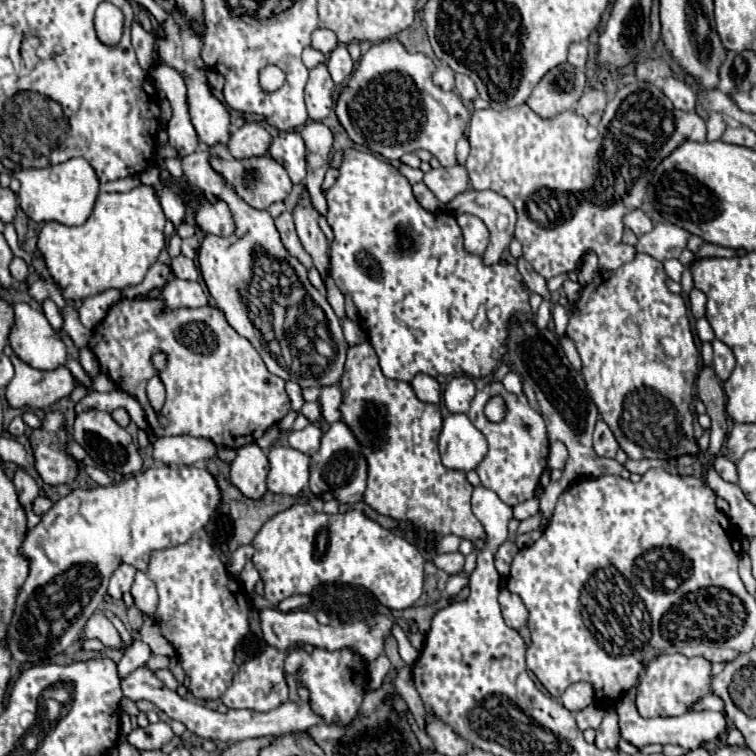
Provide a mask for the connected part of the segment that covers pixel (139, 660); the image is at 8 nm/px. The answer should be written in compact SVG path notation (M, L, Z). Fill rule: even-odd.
M135 640L133 646L125 650L125 654L121 656L121 660L119 660L119 664L117 664L119 676L121 676L121 678L123 678L123 676L129 676L135 668L145 666L147 660L149 660L149 656L151 656L151 648L149 648L143 640Z

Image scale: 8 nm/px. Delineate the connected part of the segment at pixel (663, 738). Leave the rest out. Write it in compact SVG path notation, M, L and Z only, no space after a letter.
M625 694L619 700L619 734L623 740L627 740L629 744L633 744L635 748L643 748L647 744L677 744L683 750L691 750L697 748L705 742L711 742L715 738L719 738L721 732L725 732L727 724L725 724L725 714L721 712L687 712L683 716L675 716L675 718L643 718L639 716L633 698L629 694Z

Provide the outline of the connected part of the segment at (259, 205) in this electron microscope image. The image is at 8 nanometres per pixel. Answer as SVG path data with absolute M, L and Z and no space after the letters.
M261 156L261 158L247 158L247 160L235 160L235 158L211 158L211 168L221 172L229 184L233 184L235 192L251 204L251 208L257 210L267 210L275 202L283 202L289 192L291 192L291 180L281 164L277 164L271 156Z

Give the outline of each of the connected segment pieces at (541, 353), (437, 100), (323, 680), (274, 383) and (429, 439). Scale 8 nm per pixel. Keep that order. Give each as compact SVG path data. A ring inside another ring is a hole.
M513 324L509 330L509 352L505 360L509 360L513 364L513 372L521 376L527 398L537 400L539 410L543 412L543 416L547 416L549 440L561 440L569 450L563 478L551 482L541 496L541 514L543 514L543 522L547 522L553 514L557 498L571 484L577 484L579 480L587 480L587 478L599 478L605 474L621 474L623 466L613 458L601 458L593 452L591 434L599 418L599 412L587 392L583 376L579 376L569 364L561 348L561 342L553 330L541 332L537 330L535 324Z
M387 40L381 44L373 44L359 60L359 66L347 80L347 86L343 88L339 100L337 100L337 118L347 130L349 138L355 144L363 144L369 150L385 156L387 160L399 160L407 152L415 152L419 148L429 150L441 166L453 166L457 162L455 158L455 146L459 138L465 134L465 128L469 124L469 112L463 106L461 98L455 92L443 92L439 90L429 78L435 70L435 64L425 54L409 54L405 46L397 40Z
M295 648L285 658L285 672L293 674L309 688L311 706L317 714L323 716L325 724L351 724L351 720L359 716L359 708L365 696L365 682L363 682L365 664L359 662L357 656L353 656L349 650L327 652L315 648L313 654L307 654L303 648Z
M121 298L109 306L105 318L93 330L89 350L109 380L139 400L157 438L187 434L237 450L257 442L291 410L285 382L265 368L253 344L239 336L227 324L225 314L213 306L167 312L159 300ZM157 352L167 354L163 370L157 370L151 362ZM157 374L167 390L163 416L169 420L169 428L165 430L157 424L157 414L145 394L147 382Z
M351 346L347 350L345 372L341 378L341 392L343 392L341 416L349 424L349 428L355 432L369 464L365 502L377 514L389 516L393 520L409 520L417 528L423 528L435 534L443 534L443 536L455 534L463 540L483 538L485 530L475 518L475 514L471 512L473 486L467 482L463 472L449 470L441 464L439 428L443 426L443 416L439 406L419 402L411 384L385 378L371 346Z

